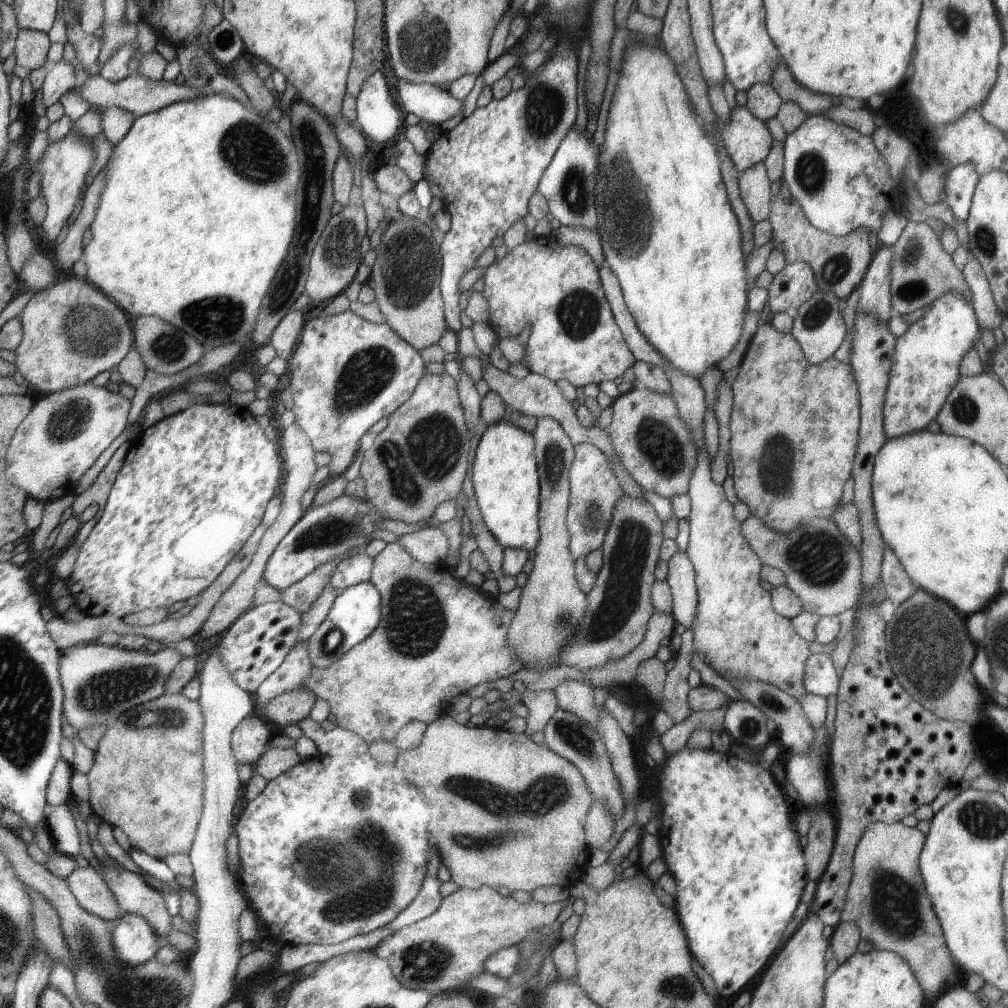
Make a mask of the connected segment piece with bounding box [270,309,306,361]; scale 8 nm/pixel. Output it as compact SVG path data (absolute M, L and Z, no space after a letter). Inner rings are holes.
M292 309L292 312L288 313L279 322L279 326L276 326L270 338L270 344L274 347L280 358L288 361L292 356L292 353L298 347L296 344L301 339L301 332L305 323L302 311Z

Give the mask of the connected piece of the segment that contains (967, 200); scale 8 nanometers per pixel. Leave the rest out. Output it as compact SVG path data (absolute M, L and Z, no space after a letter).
M964 162L954 167L945 175L946 204L952 210L954 218L960 222L968 218L971 210L971 200L975 194L975 186L979 181L976 166Z

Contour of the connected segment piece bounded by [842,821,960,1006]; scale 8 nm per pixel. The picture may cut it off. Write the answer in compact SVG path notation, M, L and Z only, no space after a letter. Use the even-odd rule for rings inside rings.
M876 821L866 826L855 849L854 873L847 892L842 921L858 924L862 943L873 945L877 951L898 953L907 959L911 969L923 983L924 994L928 996L929 1006L932 1006L948 988L958 984L960 974L952 958L948 966L948 945L947 940L944 940L942 923L920 872L919 858L926 840L927 835L922 834L918 828L907 827L901 821L894 824Z

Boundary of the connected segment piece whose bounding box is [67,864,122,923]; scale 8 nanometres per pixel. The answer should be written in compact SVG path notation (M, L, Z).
M91 864L86 867L77 866L67 879L76 898L86 910L113 923L122 916L116 893Z

